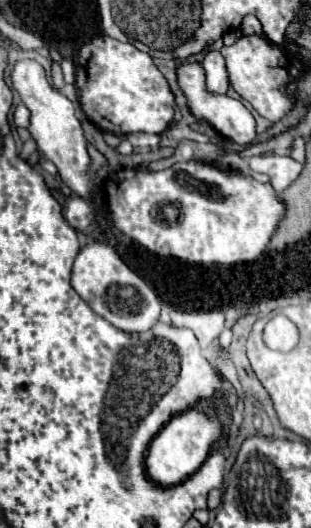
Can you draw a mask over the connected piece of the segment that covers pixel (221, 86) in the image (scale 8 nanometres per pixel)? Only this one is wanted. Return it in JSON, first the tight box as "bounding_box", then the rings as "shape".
{"bounding_box":[203,50,227,94],"shape":[[[219,50],[205,52],[203,68],[207,74],[207,90],[213,94],[225,94],[227,92],[227,70],[225,60]]]}

